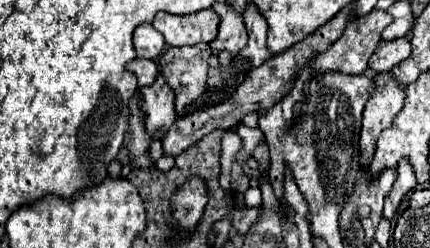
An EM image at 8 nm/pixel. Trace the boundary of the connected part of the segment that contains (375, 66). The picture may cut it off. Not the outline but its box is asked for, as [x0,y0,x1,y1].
[369,38,411,72]

